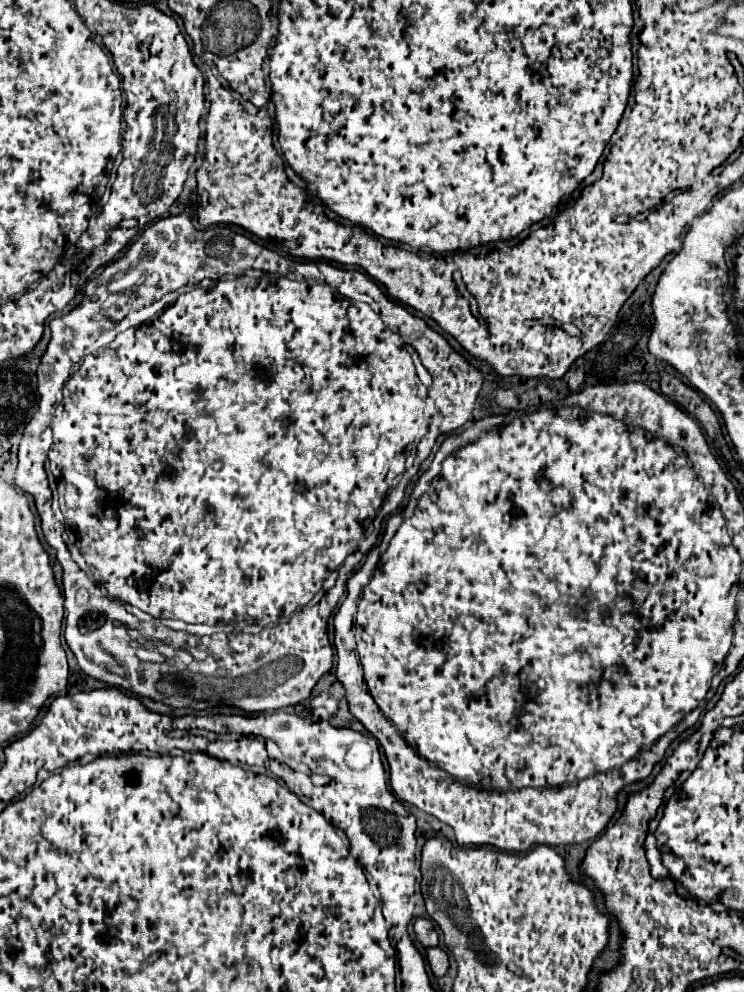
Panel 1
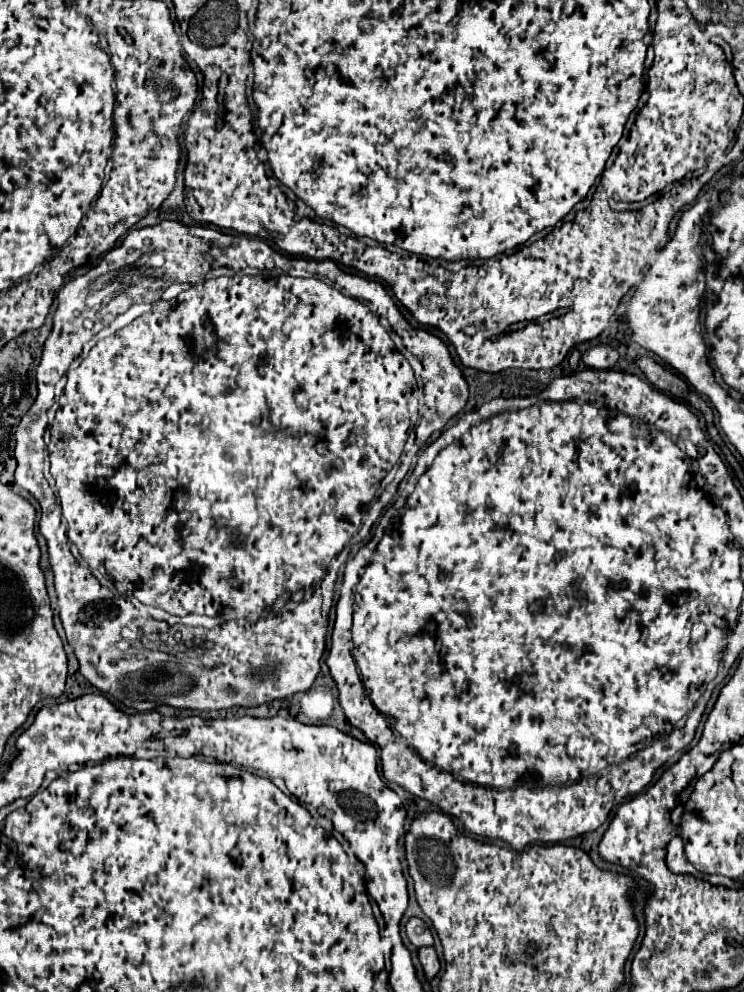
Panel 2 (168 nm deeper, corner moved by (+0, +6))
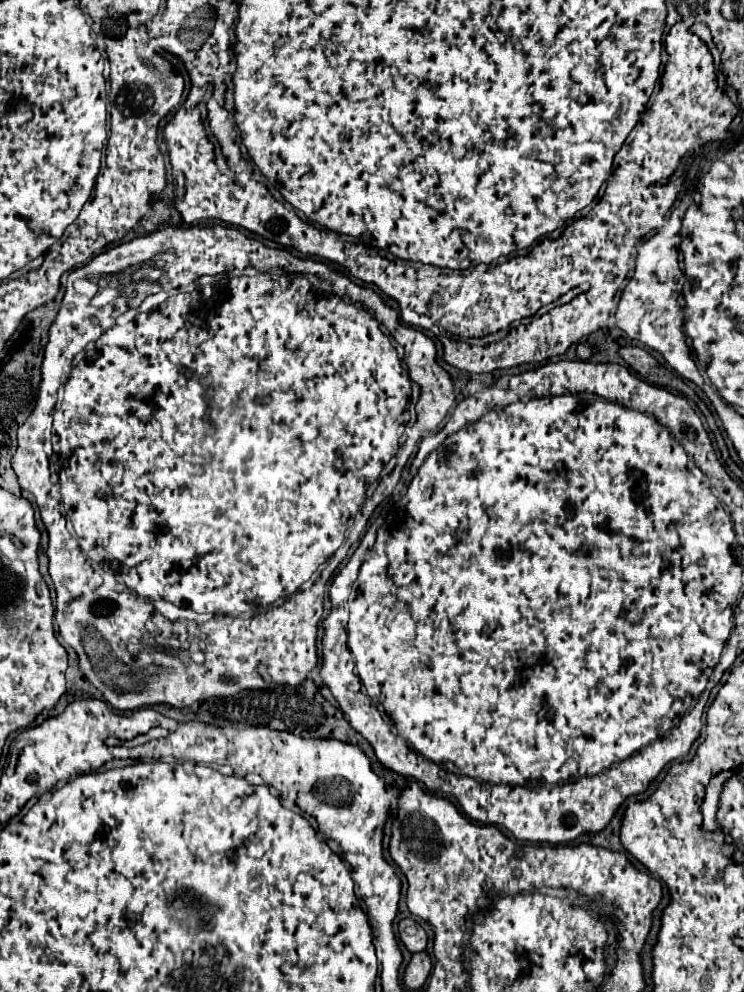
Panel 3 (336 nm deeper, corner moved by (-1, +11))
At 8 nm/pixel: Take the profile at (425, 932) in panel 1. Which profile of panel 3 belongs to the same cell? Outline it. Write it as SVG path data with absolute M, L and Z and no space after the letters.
M412 917L402 919L398 923L398 933L400 933L400 939L402 939L402 943L406 945L406 949L410 953L420 953L420 951L426 949L428 935L426 935L426 931Z

